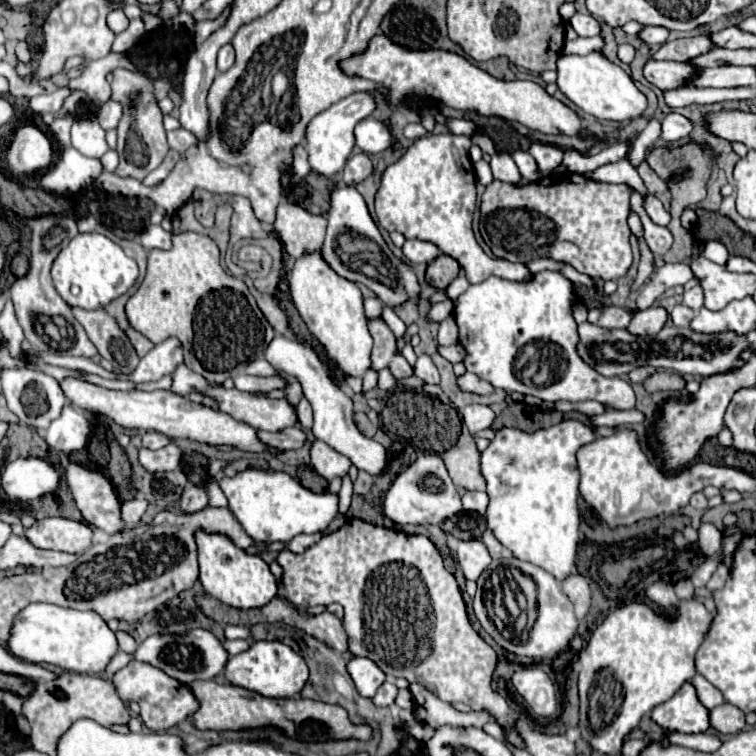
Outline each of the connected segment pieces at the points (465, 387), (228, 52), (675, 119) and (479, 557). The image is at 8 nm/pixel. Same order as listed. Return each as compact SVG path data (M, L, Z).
M464 372L462 376L458 376L458 388L462 392L472 392L472 394L490 394L494 390L486 380L470 372Z
M226 44L218 52L218 70L226 72L232 64L234 64L234 48L230 44Z
M668 114L664 120L662 120L662 142L676 142L680 138L686 138L688 132L692 130L692 124L690 120L686 120L682 114Z
M480 540L458 542L456 554L458 554L458 562L462 566L462 572L464 572L466 580L478 580L478 576L490 564L490 554Z

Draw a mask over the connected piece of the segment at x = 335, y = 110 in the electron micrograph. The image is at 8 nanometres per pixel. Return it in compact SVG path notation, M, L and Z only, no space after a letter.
M354 92L346 98L342 98L340 102L332 104L328 110L320 112L316 118L312 118L312 122L306 128L306 150L308 150L308 162L312 166L312 170L318 170L318 174L330 178L334 174L338 174L344 164L348 162L352 148L356 146L354 142L354 126L358 122L362 122L362 118L372 116L372 112L376 110L376 98L370 92Z

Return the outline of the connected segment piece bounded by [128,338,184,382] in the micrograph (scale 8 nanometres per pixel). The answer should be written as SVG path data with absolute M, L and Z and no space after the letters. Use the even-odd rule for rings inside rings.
M168 338L160 344L156 344L144 358L140 358L140 364L134 372L128 374L128 380L132 382L156 382L166 374L172 374L180 364L184 364L182 344L178 338Z

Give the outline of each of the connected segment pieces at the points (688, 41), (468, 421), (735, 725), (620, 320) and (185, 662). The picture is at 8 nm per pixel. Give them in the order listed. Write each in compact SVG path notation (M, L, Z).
M690 36L690 38L678 38L672 42L664 42L650 58L652 60L676 60L686 62L698 54L704 54L712 50L714 44L708 36Z
M472 404L472 406L466 406L466 408L462 410L462 420L464 420L464 424L468 426L470 434L476 436L480 430L492 426L492 422L494 422L494 412L492 412L488 406Z
M722 704L710 710L710 726L718 734L728 736L728 734L742 732L746 728L746 722L744 722L744 714L736 706Z
M608 306L602 312L602 316L598 320L598 326L602 326L602 328L626 328L630 318L632 318L632 314L628 314L624 308Z
M194 628L194 630L188 630L184 636L172 636L172 634L154 634L150 638L146 638L136 654L126 654L126 652L118 651L116 656L110 660L110 664L106 666L106 676L112 676L114 672L118 672L120 668L124 668L130 662L130 660L140 660L140 662L148 662L156 668L160 668L162 672L166 672L168 676L176 678L178 682L184 682L184 684L190 684L194 680L210 680L214 678L216 674L220 674L224 670L224 664L228 660L228 654L226 650L222 648L220 640L208 632L208 630L202 630L202 628Z

